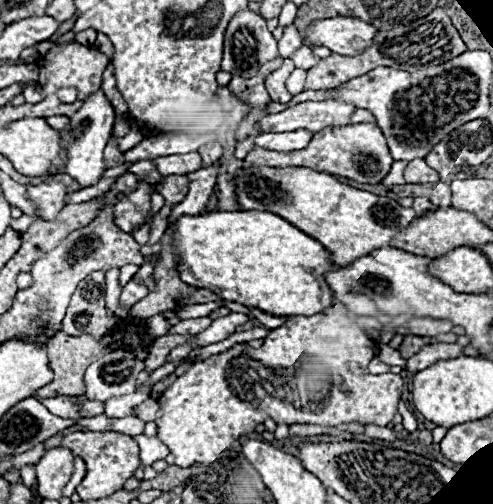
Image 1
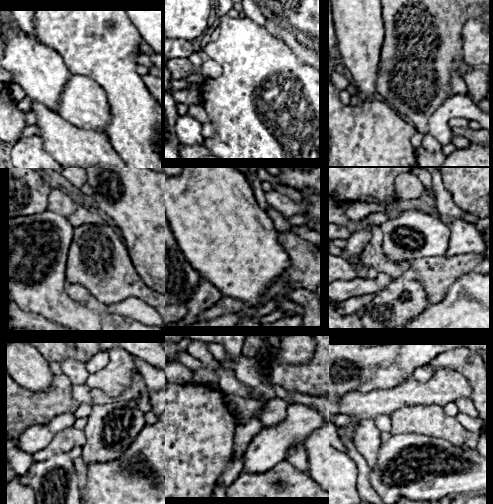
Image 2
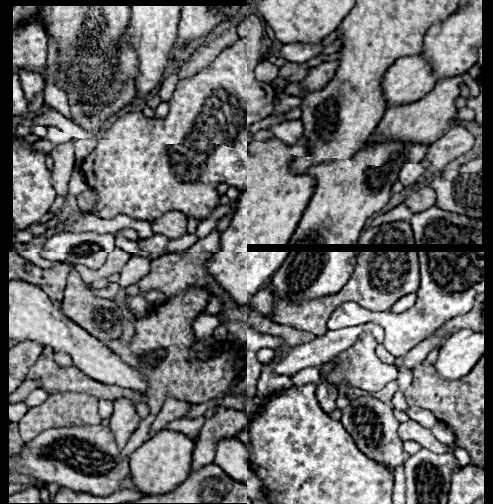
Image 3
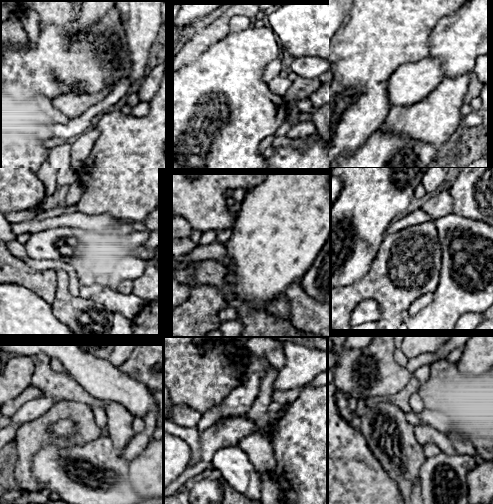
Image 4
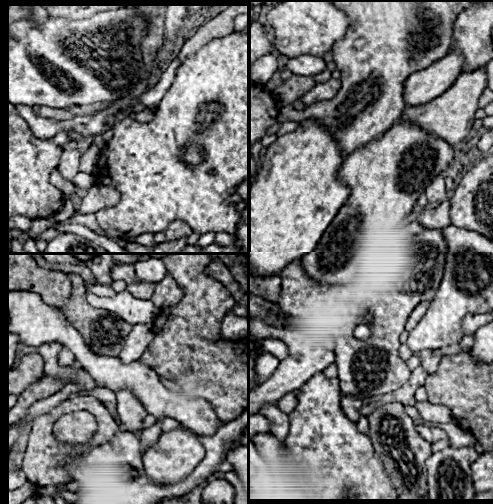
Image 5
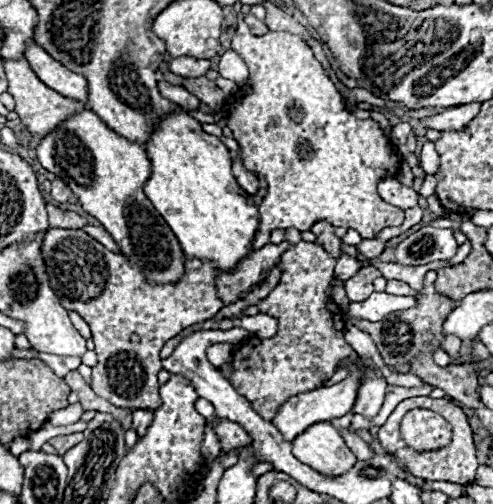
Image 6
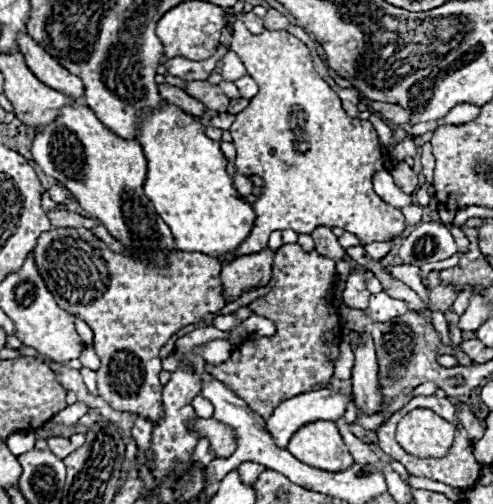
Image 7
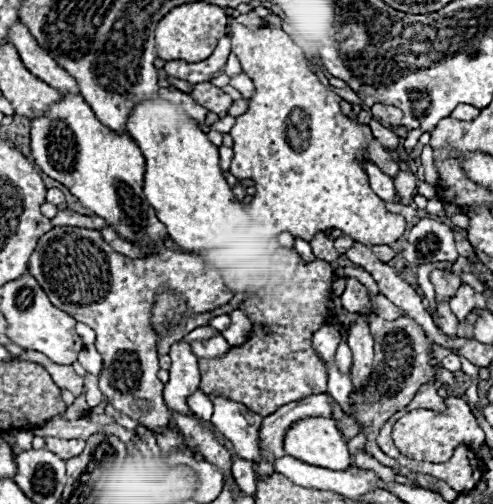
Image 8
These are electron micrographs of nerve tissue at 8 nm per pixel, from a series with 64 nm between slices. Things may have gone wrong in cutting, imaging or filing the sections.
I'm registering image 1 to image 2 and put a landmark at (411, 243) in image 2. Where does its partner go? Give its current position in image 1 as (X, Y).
(110, 366)

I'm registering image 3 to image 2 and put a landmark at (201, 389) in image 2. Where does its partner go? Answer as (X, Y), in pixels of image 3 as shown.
(274, 394)

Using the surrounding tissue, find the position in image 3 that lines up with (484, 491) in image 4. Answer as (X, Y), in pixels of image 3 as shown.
(468, 489)

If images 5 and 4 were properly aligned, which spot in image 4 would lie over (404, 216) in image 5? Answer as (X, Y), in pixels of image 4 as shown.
(403, 207)

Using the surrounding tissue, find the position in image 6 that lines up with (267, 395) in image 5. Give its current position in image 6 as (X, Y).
(228, 400)

